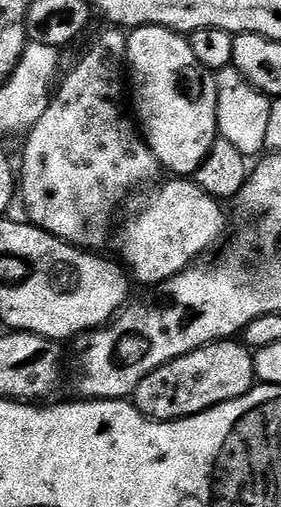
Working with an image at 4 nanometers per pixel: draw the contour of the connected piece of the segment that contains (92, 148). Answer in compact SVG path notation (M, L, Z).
M104 28L104 31L89 44L88 51L73 64L72 71L66 76L64 74L63 77L59 79L58 85L51 95L51 102L46 108L46 112L43 113L42 118L34 124L32 130L29 131L23 139L23 141L25 141L24 159L18 162L18 194L22 202L24 198L24 210L28 213L28 215L26 215L27 221L33 226L50 232L54 237L61 238L63 242L69 242L71 246L78 246L89 252L99 251L101 249L99 246L107 240L108 225L111 224L112 217L116 214L116 209L127 200L128 193L130 193L131 190L138 189L139 186L146 185L147 182L153 181L152 183L155 183L157 181L155 178L158 177L159 174L162 174L160 161L156 159L154 152L148 146L147 142L144 141L144 135L138 129L137 123L130 113L129 103L126 101L126 74L124 69L127 60L128 34L119 28Z

